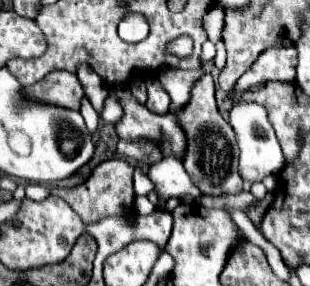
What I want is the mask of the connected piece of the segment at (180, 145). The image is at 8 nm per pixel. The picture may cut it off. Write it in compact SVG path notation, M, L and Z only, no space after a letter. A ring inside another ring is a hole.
M127 85L113 87L109 91L117 95L123 107L123 117L115 125L115 133L119 139L151 139L165 151L165 155L177 155L183 159L187 147L185 133L171 113L151 113L144 104L133 97Z

